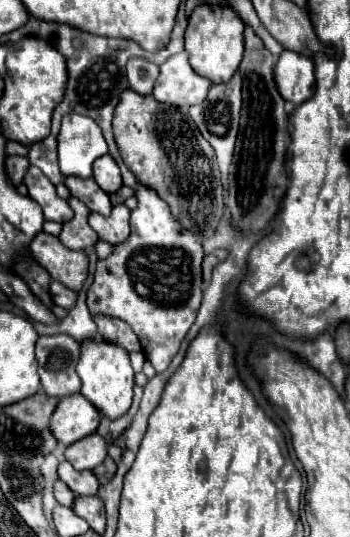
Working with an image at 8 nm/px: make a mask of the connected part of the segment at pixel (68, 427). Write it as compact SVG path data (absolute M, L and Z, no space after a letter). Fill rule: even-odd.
M73 394L71 398L61 398L53 416L51 432L59 444L71 446L79 438L89 436L97 430L101 414L83 398L83 394Z

